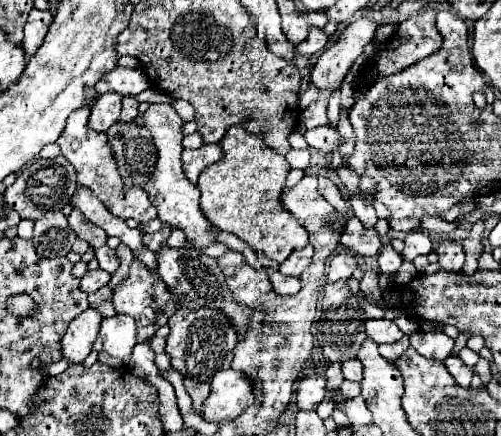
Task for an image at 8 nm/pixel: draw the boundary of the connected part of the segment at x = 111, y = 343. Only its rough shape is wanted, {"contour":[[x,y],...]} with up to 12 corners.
{"contour":[[128,315],[102,321],[94,351],[110,369],[128,365],[136,323]]}

